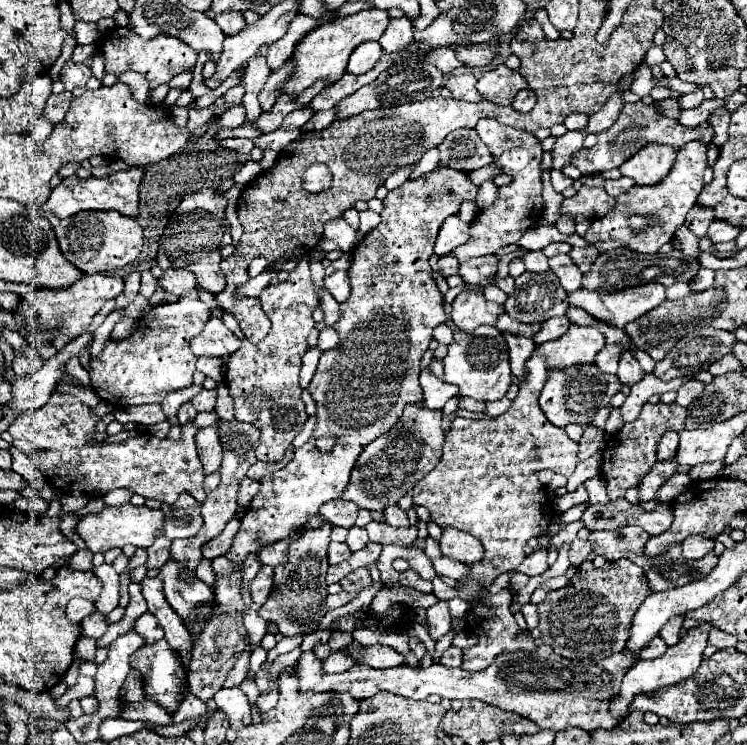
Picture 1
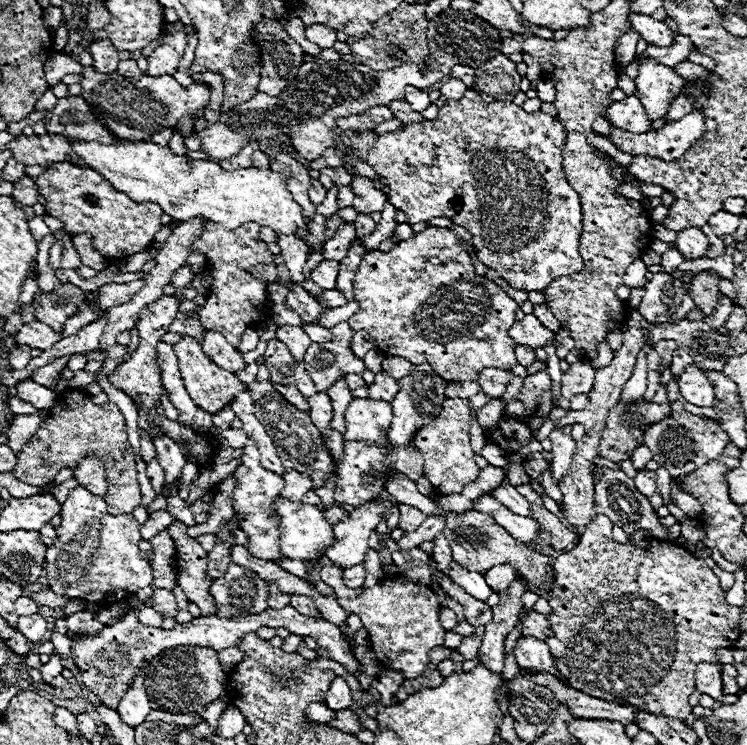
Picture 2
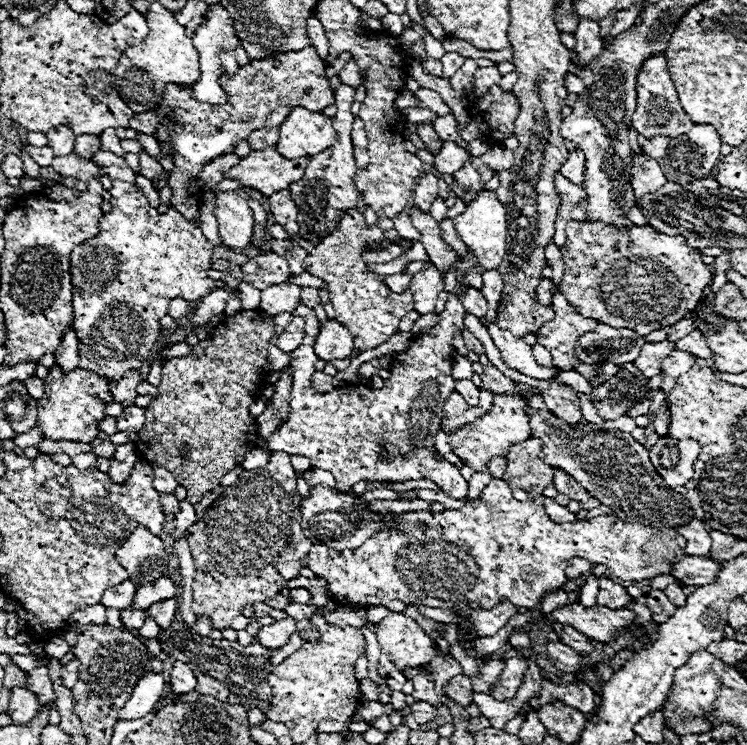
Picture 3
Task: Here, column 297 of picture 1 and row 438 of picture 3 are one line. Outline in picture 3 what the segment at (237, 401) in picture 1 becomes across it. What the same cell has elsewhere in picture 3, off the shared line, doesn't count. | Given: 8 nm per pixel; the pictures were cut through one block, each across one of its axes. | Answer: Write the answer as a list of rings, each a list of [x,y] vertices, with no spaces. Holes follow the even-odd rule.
[[[298,302],[296,314],[306,318],[306,338],[296,352],[292,352],[292,390],[290,390],[290,416],[288,422],[272,432],[266,440],[272,450],[294,450],[294,454],[306,456],[316,468],[332,472],[338,490],[350,490],[356,482],[406,482],[428,478],[442,486],[442,490],[456,500],[466,498],[468,482],[460,476],[460,470],[446,460],[434,458],[434,436],[442,430],[444,402],[454,392],[456,380],[450,370],[454,364],[452,330],[458,330],[454,322],[462,322],[462,302],[448,302],[440,314],[440,324],[432,328],[428,336],[418,336],[410,348],[395,354],[392,374],[384,382],[384,388],[376,390],[362,384],[346,384],[332,392],[318,393],[312,388],[315,363],[319,359],[314,352],[314,340],[318,334],[318,318],[314,308]]]

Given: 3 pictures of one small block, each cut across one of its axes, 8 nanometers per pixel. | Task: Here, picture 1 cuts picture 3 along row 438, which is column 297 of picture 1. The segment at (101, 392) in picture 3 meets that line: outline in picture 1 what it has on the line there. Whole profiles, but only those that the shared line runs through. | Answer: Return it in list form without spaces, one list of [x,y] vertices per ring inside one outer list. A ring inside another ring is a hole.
[[[372,8],[372,10],[362,10],[348,18],[338,18],[338,20],[332,20],[332,22],[326,22],[326,24],[314,28],[310,34],[306,34],[300,40],[300,44],[294,52],[294,58],[296,58],[294,74],[282,86],[282,92],[284,94],[300,94],[306,88],[310,88],[316,80],[322,80],[322,78],[332,80],[332,82],[340,80],[342,74],[346,72],[346,64],[348,64],[348,58],[354,52],[354,48],[368,40],[380,40],[388,22],[390,22],[390,16],[386,10]]]

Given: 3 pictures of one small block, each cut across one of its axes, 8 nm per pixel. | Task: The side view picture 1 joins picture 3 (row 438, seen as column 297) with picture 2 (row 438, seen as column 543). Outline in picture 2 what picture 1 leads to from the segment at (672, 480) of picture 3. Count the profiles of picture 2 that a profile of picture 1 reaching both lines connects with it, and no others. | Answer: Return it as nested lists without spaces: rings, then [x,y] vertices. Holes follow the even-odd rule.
[[[672,402],[672,416],[660,424],[652,424],[644,432],[644,444],[652,450],[652,460],[664,466],[672,478],[678,478],[718,458],[728,444],[728,434],[716,422],[686,412],[682,402]]]

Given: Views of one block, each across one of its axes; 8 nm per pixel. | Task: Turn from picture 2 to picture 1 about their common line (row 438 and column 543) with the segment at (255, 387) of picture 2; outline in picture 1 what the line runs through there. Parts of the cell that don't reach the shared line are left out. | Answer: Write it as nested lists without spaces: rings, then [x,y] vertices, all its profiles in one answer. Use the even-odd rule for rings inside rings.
[[[550,270],[518,276],[514,296],[516,300],[504,304],[506,314],[524,324],[542,324],[554,316],[564,316],[568,310],[566,292]]]

